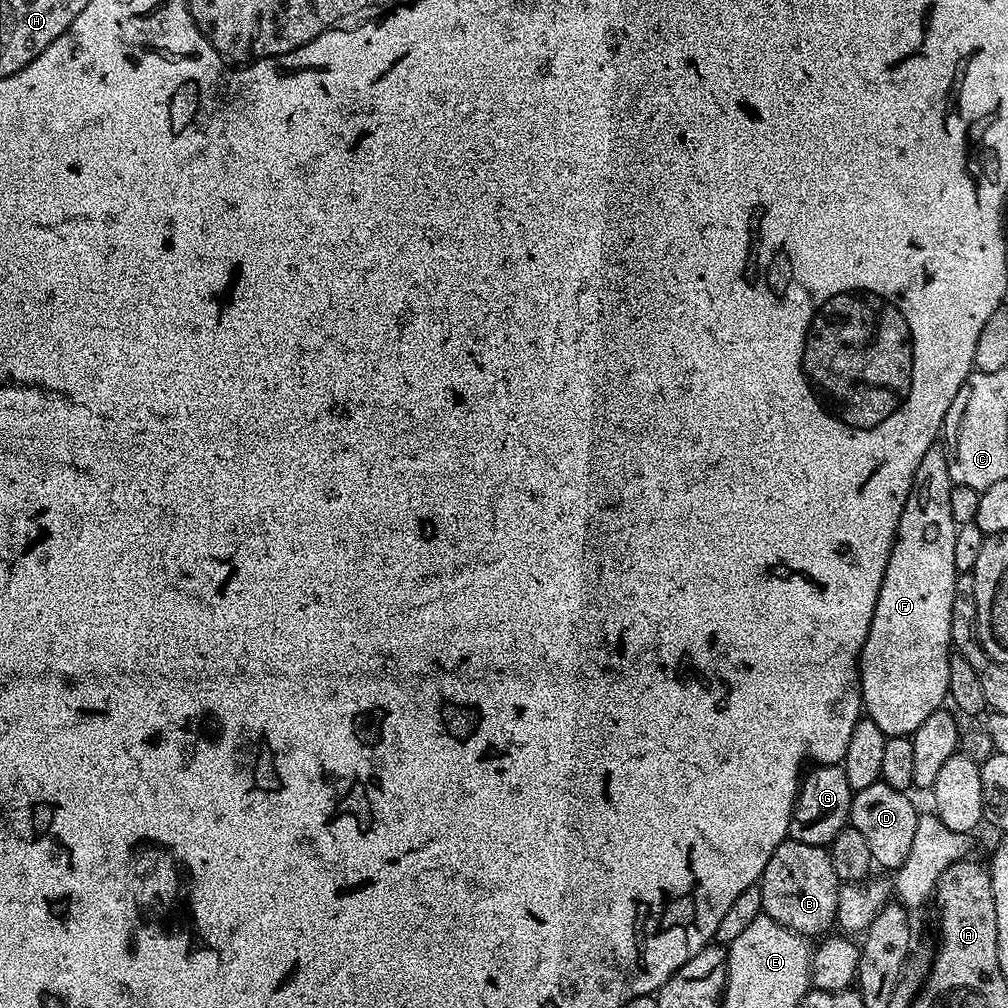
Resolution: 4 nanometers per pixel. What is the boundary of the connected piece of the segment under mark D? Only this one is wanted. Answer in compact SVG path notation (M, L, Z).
M877 782L866 786L852 797L851 827L858 830L866 838L870 846L873 865L889 870L900 868L910 854L910 846L914 846L914 830L918 819L918 811L912 805L907 791L899 792L894 786Z

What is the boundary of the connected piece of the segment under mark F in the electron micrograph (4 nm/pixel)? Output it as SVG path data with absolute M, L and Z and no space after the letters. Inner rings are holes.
M940 446L922 454L922 462L914 474L912 489L898 522L874 618L870 622L864 649L860 651L862 708L867 719L876 723L885 737L911 736L922 722L926 722L926 718L930 718L930 714L941 711L943 704L940 703L948 696L948 657L952 643L950 622L958 575L954 566L954 538L958 526L954 522L954 514L950 514L950 490L954 485L948 469L949 459L949 453L944 453Z

